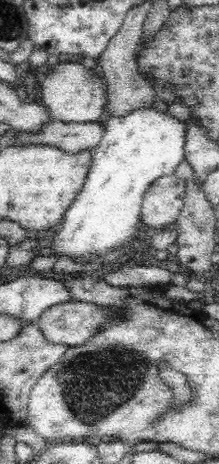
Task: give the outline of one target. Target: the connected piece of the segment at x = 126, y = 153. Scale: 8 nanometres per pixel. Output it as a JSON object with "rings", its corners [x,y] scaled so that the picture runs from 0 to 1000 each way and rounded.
{"rings":[[[712,222],[676,235],[621,235],[557,252],[493,246],[461,261],[475,287],[457,308],[416,328],[416,349],[384,399],[329,438],[297,450],[274,478],[274,496],[228,519],[247,552],[347,558],[402,556],[406,563],[470,565],[511,556],[521,537],[630,526],[630,468],[648,429],[676,403],[758,377],[790,377],[808,356],[840,338],[845,263],[776,250],[749,226]]]}

